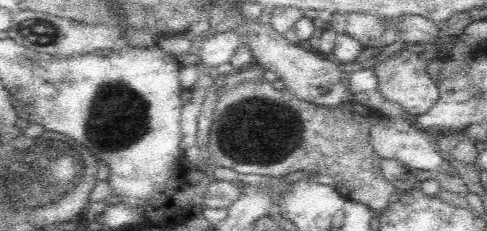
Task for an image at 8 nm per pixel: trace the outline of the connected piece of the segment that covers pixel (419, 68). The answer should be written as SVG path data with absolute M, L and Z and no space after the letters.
M405 43L406 48L398 49L398 54L390 54L390 58L374 65L377 76L377 89L386 101L397 102L408 114L424 115L438 100L437 84L428 74L428 58L424 56L424 48L420 43Z

